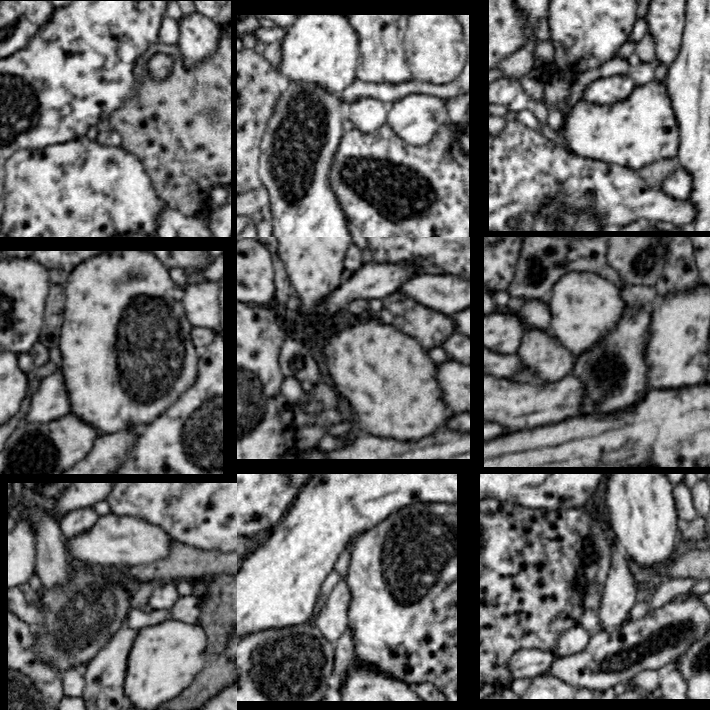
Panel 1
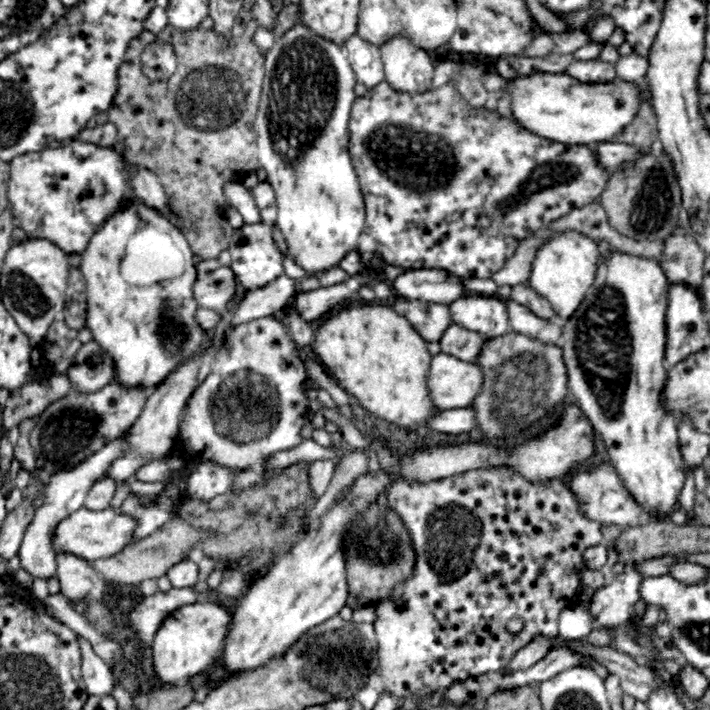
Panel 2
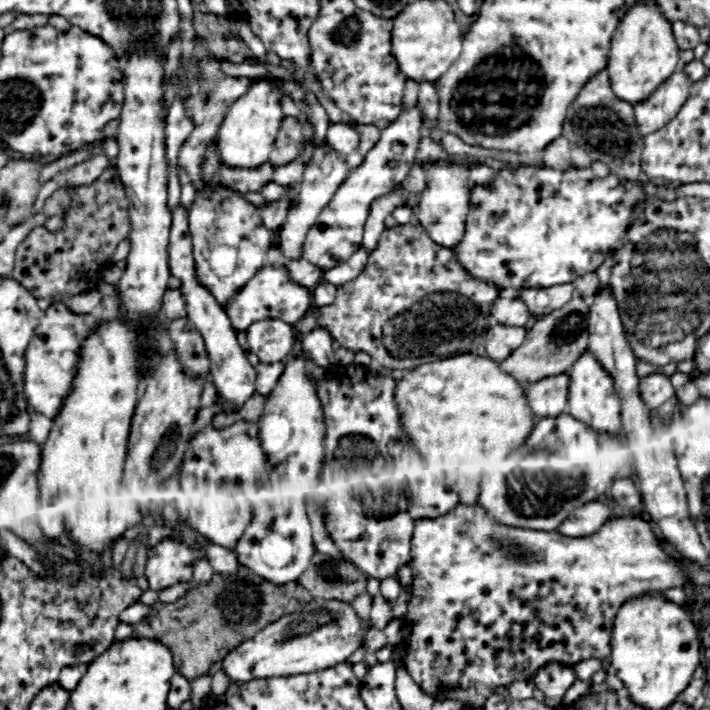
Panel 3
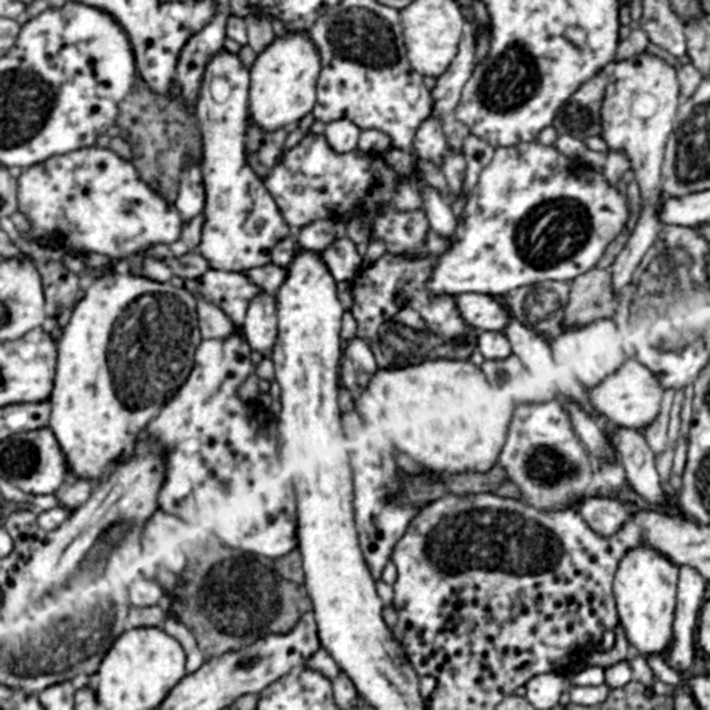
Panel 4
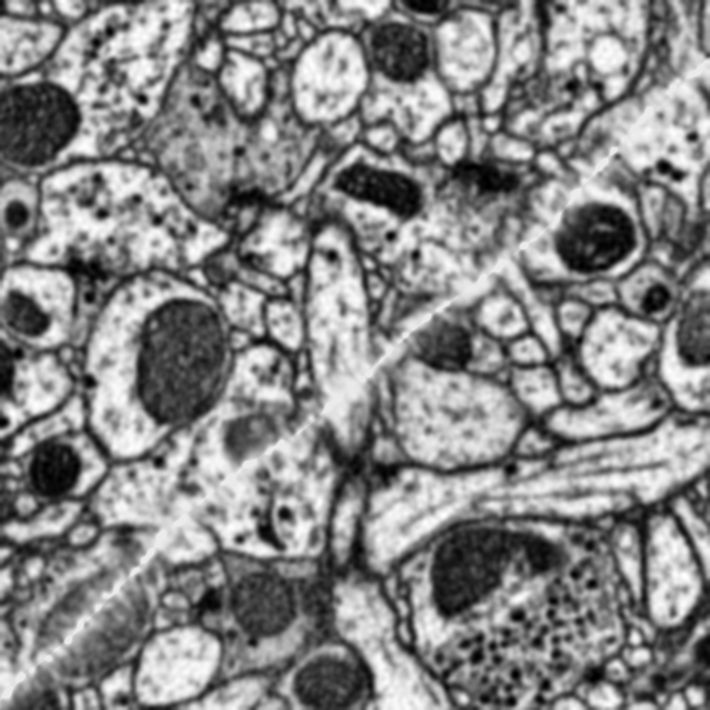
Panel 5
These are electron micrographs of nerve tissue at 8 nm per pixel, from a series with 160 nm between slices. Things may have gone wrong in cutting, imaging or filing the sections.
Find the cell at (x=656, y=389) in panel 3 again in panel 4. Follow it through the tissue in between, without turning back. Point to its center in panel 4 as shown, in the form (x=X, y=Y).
(x=633, y=398)

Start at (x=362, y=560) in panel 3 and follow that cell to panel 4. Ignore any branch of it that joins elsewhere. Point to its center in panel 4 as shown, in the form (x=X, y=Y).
(x=381, y=518)

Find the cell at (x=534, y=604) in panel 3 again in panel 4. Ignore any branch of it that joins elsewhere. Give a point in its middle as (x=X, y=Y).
(x=489, y=592)

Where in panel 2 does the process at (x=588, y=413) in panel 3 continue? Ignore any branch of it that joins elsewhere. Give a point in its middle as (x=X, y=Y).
(x=567, y=267)

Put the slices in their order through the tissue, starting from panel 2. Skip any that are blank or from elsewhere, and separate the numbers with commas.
2, 1, 5, 4, 3

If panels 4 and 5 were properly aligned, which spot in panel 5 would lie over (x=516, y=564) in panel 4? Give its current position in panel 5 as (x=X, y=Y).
(x=538, y=578)

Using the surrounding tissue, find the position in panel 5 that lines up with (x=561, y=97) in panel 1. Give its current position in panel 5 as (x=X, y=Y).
(x=569, y=127)

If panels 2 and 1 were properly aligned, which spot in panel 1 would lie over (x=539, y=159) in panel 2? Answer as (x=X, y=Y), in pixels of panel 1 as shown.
(x=557, y=182)

